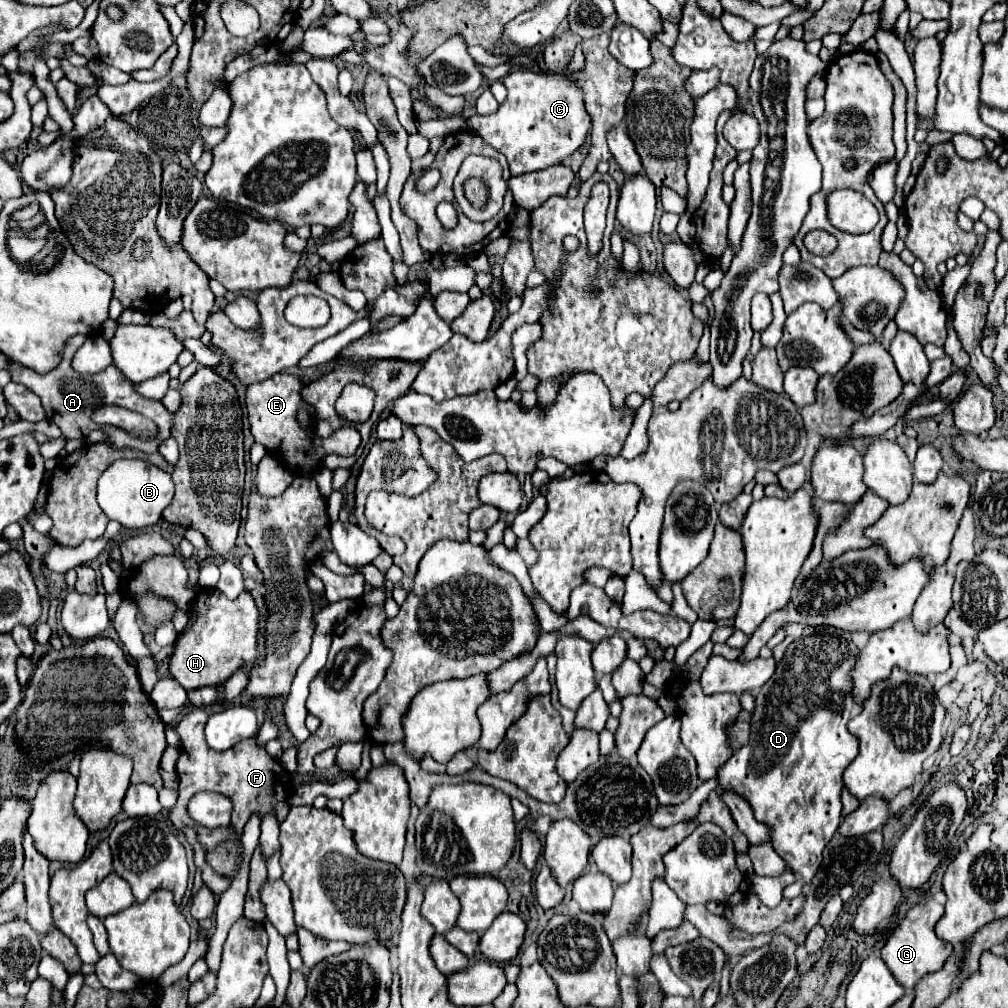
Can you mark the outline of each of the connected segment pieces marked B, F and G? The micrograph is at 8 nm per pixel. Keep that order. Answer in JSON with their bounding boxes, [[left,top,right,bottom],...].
[[98,460,174,528],[170,708,292,852],[882,900,952,988]]

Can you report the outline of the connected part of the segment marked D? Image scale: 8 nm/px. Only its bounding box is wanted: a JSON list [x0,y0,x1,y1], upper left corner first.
[716,626,858,882]

